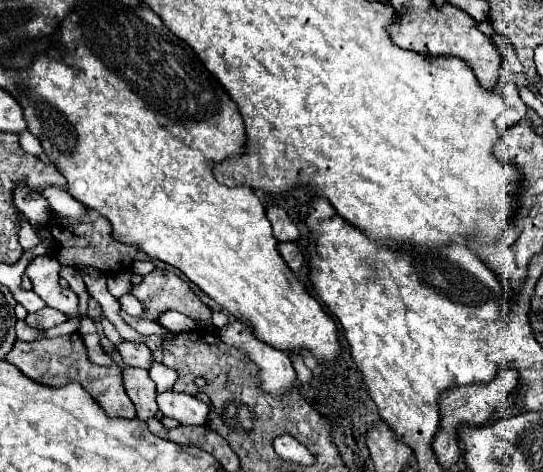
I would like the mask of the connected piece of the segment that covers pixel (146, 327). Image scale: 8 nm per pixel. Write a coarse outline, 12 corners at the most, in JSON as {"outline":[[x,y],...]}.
{"outline":[[123,310],[120,315],[130,327],[143,335],[157,334],[163,341],[172,339],[158,323],[140,320]]}

